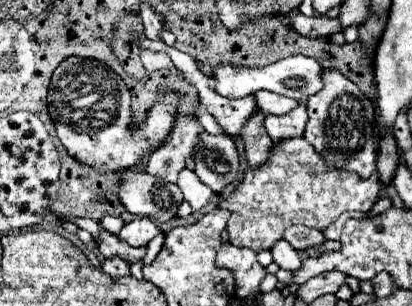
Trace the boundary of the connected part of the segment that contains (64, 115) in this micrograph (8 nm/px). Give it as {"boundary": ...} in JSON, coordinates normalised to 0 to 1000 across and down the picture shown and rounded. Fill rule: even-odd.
{"boundary":[[[165,183],[141,209],[121,268],[117,366],[155,484],[199,536],[228,542],[243,562],[306,556],[335,536],[359,490],[393,471],[330,464],[325,431],[311,425],[320,399],[316,294],[277,229],[228,190]],[[189,320],[194,340],[184,333]]]}

